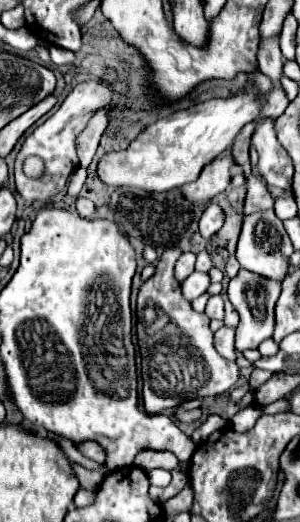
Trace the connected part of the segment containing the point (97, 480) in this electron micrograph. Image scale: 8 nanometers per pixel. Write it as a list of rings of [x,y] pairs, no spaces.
[[[72,463],[72,471],[74,471],[74,475],[80,481],[80,489],[93,490],[103,481],[103,476],[101,480],[101,473],[99,471],[88,470],[82,467],[82,465],[78,465],[78,463]]]

